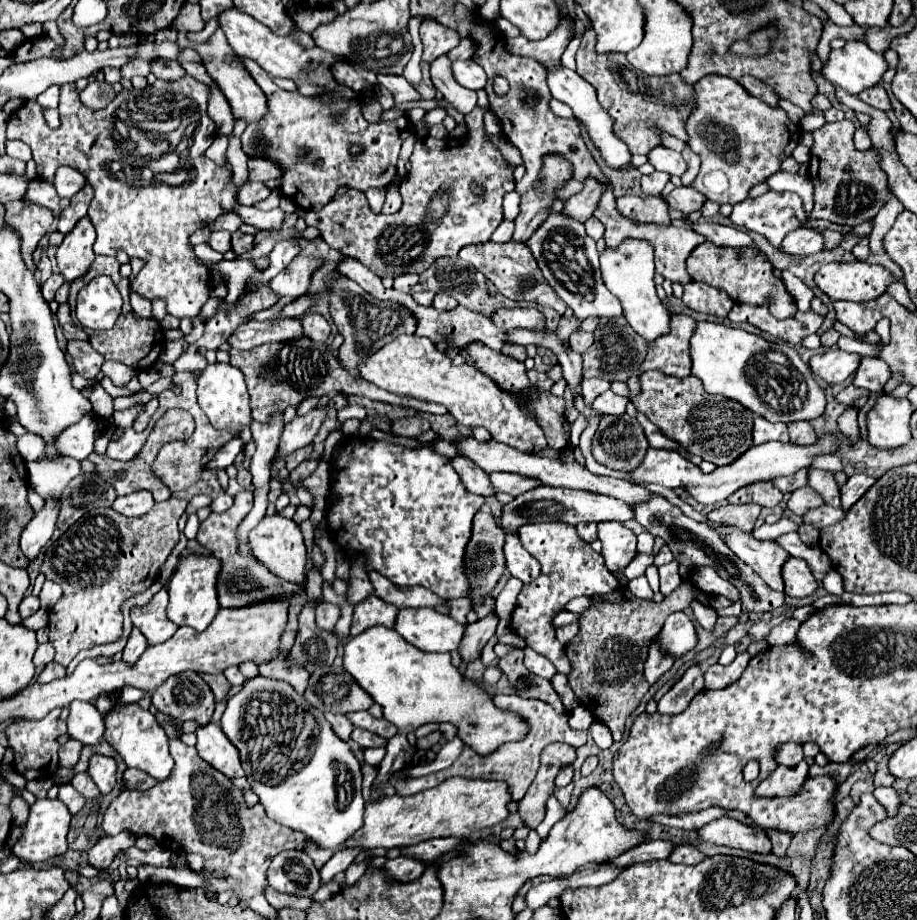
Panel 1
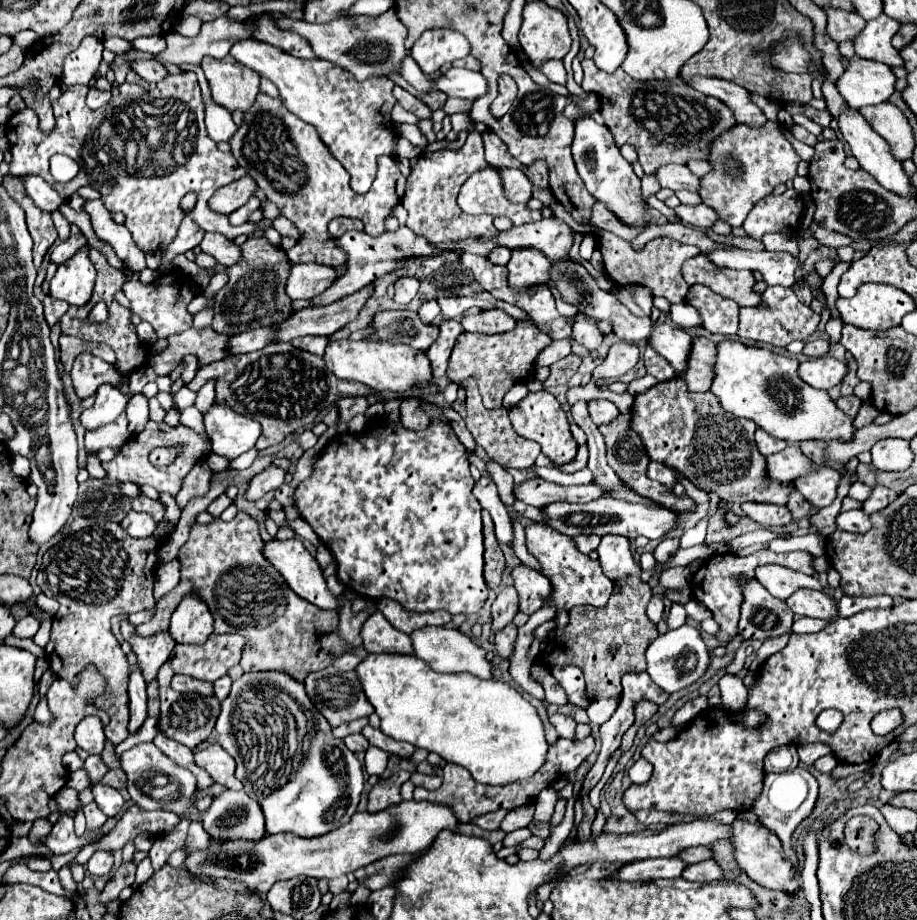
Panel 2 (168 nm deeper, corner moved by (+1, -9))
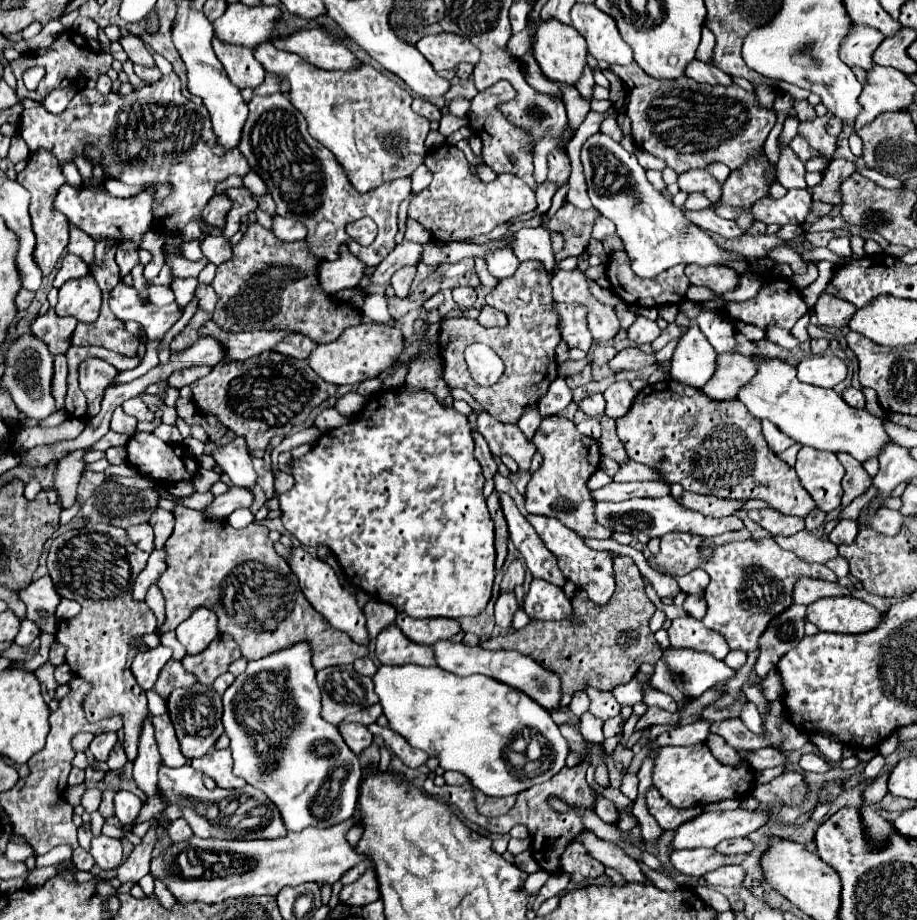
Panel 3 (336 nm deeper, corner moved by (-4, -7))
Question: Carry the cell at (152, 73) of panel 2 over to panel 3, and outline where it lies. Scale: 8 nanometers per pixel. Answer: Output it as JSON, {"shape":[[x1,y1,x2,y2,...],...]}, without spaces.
{"shape":[[127,34,127,36,121,36,119,38,123,50,127,52,129,60,133,64,141,64,141,66,155,66,155,60,151,56,151,52,145,48,145,44,141,42,141,38,133,36,133,34]]}

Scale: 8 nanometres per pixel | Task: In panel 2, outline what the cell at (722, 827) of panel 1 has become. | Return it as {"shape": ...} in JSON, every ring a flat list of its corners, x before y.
{"shape":[[734,820,732,822,732,834,728,838,732,850,734,850,734,858,738,862,738,866,760,886,772,888,772,890,782,890,782,892,790,892,794,894,800,888,800,878,792,872,790,868,790,860,786,858,780,840,776,838,776,834,772,834,768,828,760,826,760,824,750,824,750,822,742,822,742,820]]}

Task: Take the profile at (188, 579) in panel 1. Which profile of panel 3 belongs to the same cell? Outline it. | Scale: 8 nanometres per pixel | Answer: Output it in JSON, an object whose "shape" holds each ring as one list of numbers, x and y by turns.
{"shape":[[199,608,189,620,177,626,177,640,187,648,187,654,191,656,203,652,217,636,217,616,207,608]]}

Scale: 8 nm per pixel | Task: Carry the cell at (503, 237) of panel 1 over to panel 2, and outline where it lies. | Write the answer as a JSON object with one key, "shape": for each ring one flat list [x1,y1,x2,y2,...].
{"shape":[[496,246,488,256,488,260,494,264,508,264,508,258,510,258,510,250,506,246]]}

